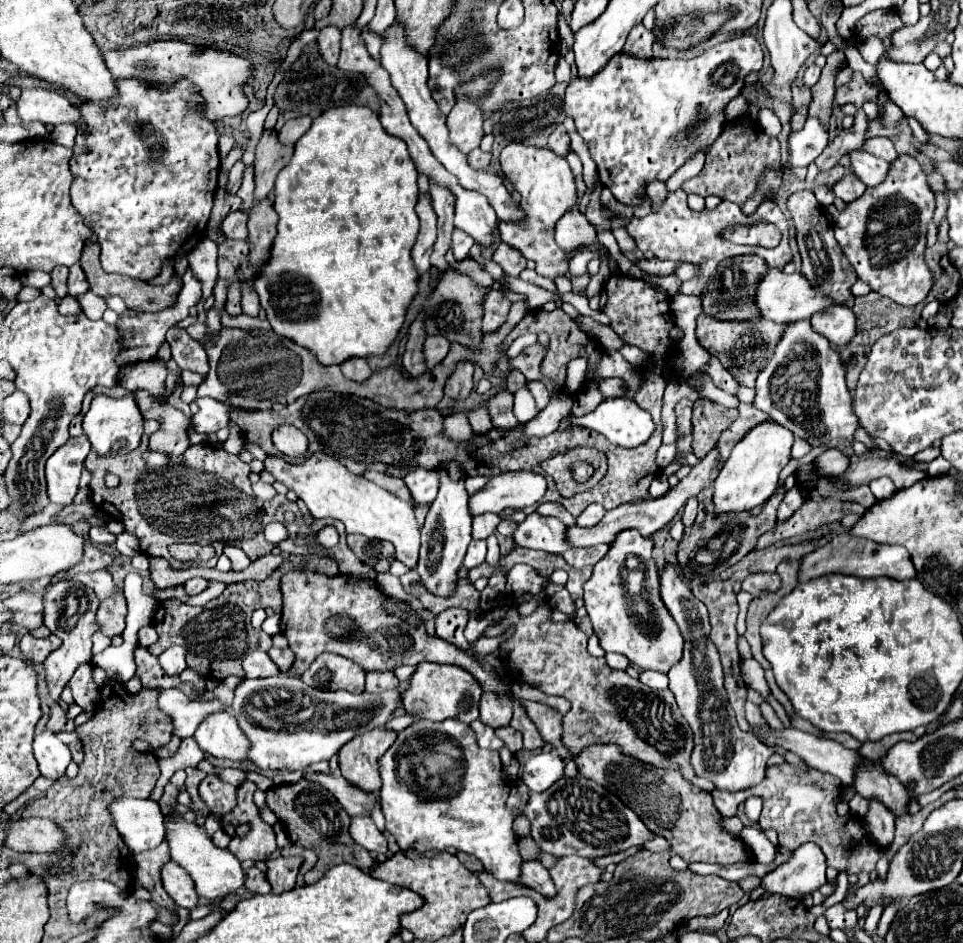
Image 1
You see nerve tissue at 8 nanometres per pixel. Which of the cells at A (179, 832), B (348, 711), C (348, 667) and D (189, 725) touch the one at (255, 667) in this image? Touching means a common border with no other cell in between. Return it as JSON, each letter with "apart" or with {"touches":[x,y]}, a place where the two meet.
{"A":"apart","B":{"touches":[261,677]},"C":"apart","D":"apart"}

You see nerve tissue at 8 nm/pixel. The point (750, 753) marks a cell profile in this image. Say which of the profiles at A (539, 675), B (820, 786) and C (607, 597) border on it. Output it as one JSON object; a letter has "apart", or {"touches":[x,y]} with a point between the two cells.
{"A":{"touches":[692,739]},"B":{"touches":[762,780]},"C":{"touches":[676,662]}}

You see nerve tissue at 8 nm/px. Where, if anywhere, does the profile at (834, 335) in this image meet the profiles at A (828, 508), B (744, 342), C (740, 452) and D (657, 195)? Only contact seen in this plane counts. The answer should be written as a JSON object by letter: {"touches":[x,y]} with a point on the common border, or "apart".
{"A":"apart","B":"apart","C":"apart","D":"apart"}

